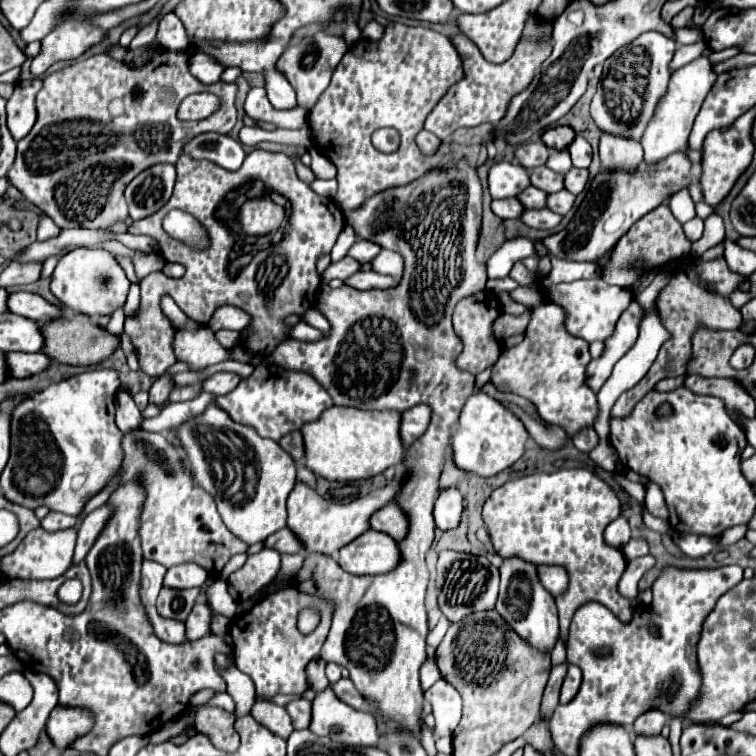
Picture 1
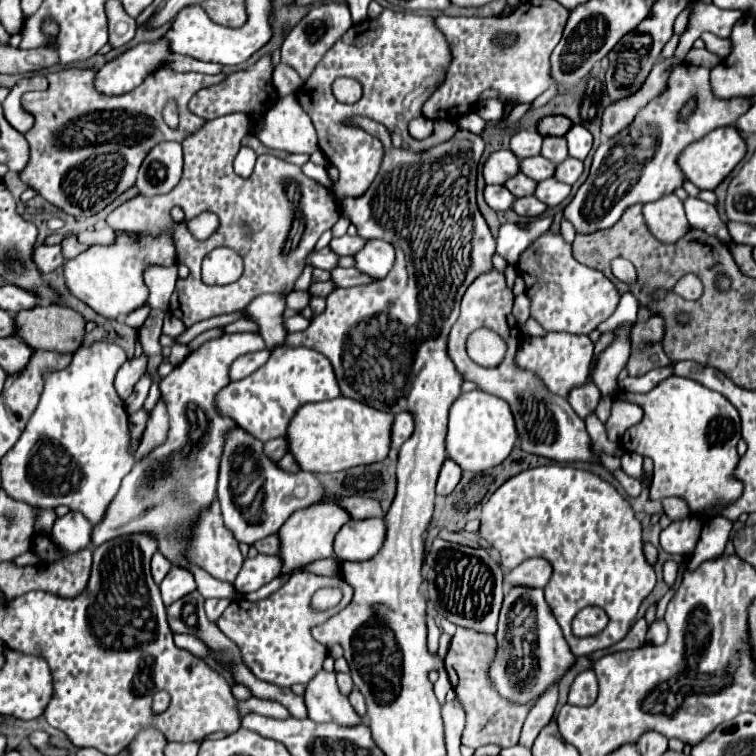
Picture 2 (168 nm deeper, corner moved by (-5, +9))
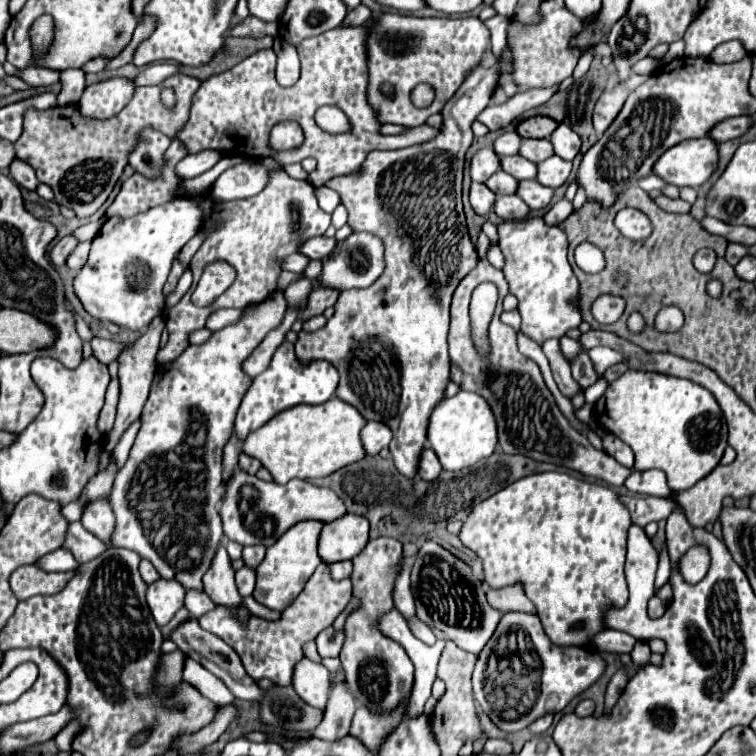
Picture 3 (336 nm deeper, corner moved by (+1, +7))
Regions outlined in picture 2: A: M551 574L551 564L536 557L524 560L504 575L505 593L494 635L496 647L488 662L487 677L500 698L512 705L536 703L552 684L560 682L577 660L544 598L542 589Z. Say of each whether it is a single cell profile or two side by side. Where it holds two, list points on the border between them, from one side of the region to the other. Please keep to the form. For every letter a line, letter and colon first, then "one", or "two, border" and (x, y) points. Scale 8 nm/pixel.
A: two, border (541, 589), (525, 588), (519, 585), (505, 590)

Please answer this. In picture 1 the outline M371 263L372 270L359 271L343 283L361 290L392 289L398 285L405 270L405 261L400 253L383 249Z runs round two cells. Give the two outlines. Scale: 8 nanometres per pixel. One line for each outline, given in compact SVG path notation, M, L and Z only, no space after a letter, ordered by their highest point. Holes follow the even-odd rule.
M393 250L380 251L371 261L372 270L383 275L391 275L398 280L401 280L405 270L405 261L402 255Z
M359 271L358 274L352 275L347 281L343 281L355 289L392 289L396 287L399 280L391 275L383 275L376 271Z

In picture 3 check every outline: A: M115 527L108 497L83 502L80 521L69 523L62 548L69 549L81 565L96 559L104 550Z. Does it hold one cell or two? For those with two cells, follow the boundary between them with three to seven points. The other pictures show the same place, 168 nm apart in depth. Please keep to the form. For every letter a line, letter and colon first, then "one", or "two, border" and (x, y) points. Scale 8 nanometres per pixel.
A: two, border (79, 522), (93, 534), (106, 544)

